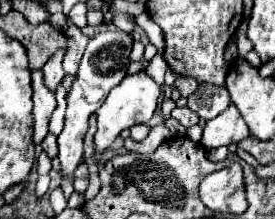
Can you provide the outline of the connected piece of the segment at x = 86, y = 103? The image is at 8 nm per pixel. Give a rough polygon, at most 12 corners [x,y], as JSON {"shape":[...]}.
{"shape":[[93,36],[57,136],[61,178],[83,156],[89,116],[125,78],[133,36]]}

